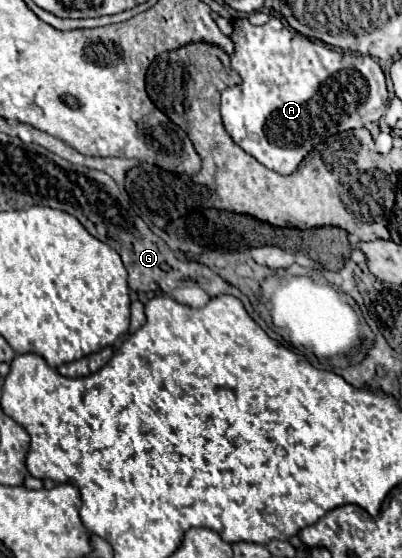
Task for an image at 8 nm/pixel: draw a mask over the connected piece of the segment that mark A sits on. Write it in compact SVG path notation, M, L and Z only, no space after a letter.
M246 17L234 19L232 33L234 53L230 55L232 69L242 77L242 85L222 91L222 121L228 135L246 153L256 157L268 169L290 175L306 153L322 139L364 127L378 121L386 113L386 83L380 65L368 55L352 55L346 51L334 51L326 45L314 43L298 31L286 27L280 19L272 17L266 25L250 25Z

